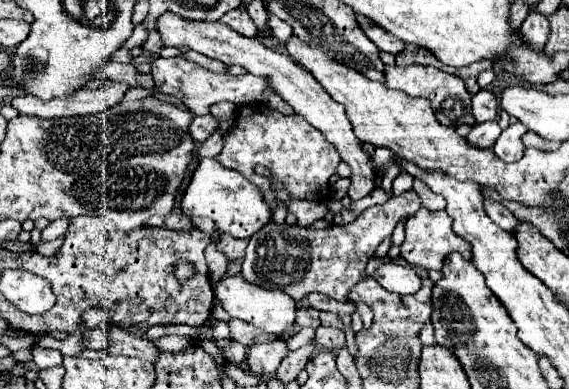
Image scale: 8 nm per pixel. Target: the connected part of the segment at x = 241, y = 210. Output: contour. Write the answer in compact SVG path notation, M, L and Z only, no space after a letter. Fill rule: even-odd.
M200 159L194 169L190 183L182 195L180 211L190 217L210 217L220 233L228 233L238 239L254 235L264 223L270 223L272 211L262 199L256 185L246 181L240 173L222 167L216 159Z

